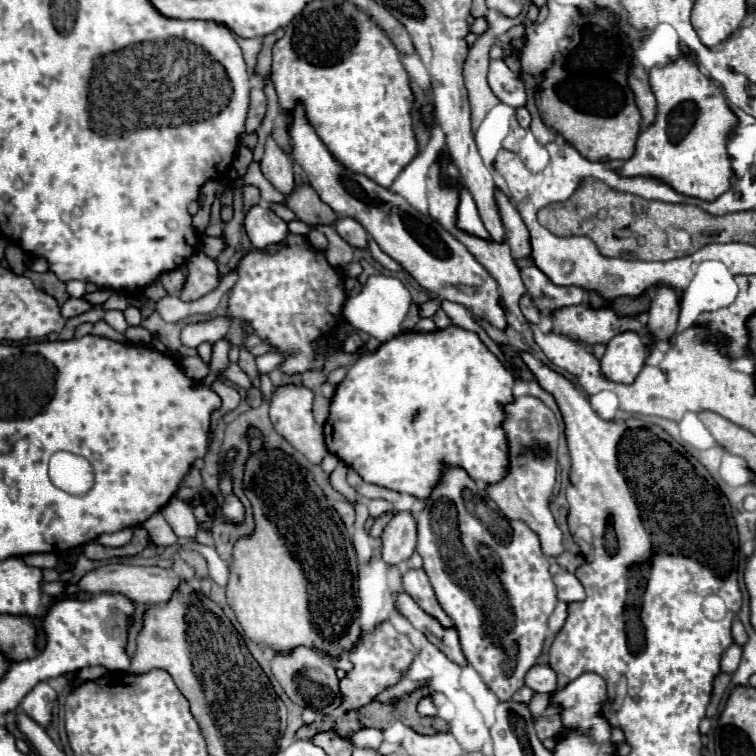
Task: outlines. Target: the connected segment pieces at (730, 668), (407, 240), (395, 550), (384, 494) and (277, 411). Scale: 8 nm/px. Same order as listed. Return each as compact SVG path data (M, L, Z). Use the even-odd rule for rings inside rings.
M732 644L732 646L722 654L720 670L732 674L732 672L738 668L738 664L740 664L740 646L738 646L738 644Z
M296 102L290 116L292 122L288 126L288 136L292 146L292 160L300 164L308 174L308 182L318 192L322 202L326 202L340 218L354 218L356 222L360 222L366 232L378 242L378 246L396 262L400 262L402 268L406 268L424 290L436 294L436 298L440 300L462 304L474 316L488 320L500 330L508 328L508 314L502 306L502 294L496 280L484 270L484 266L480 266L480 262L476 262L476 258L460 240L444 230L438 220L424 216L422 212L412 208L400 194L378 186L364 174L356 174L344 168L332 156L332 152L328 152L326 144L312 128L304 104Z
M398 512L380 536L380 558L388 564L400 564L410 558L416 548L416 522L410 512Z
M352 468L348 470L348 484L362 496L362 498L368 498L368 500L374 500L374 498L382 498L382 500L388 500L392 504L396 504L400 500L400 494L394 492L394 490L388 490L388 488L382 488L382 486L376 486L376 484L368 484L364 482L358 472L354 472Z
M282 384L282 386L274 388L274 392L270 396L270 420L272 420L274 428L296 450L300 450L310 462L314 462L314 464L322 462L328 448L324 444L322 426L318 426L314 422L314 416L312 416L312 392L306 386L302 386L302 384Z

